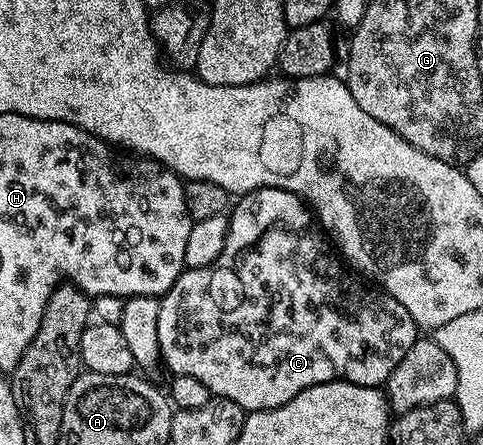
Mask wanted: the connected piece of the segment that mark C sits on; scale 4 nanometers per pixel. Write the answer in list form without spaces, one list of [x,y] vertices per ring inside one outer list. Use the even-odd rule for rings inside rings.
[[[263,186],[260,190],[244,194],[234,203],[230,211],[227,243],[221,256],[217,256],[217,260],[213,260],[207,266],[192,270],[184,269],[178,280],[169,287],[166,294],[162,295],[159,303],[159,352],[162,365],[168,366],[172,375],[184,374],[201,380],[201,384],[205,384],[205,388],[209,388],[214,397],[233,400],[233,404],[237,404],[244,412],[272,410],[293,400],[293,396],[297,396],[305,388],[313,388],[317,384],[326,382],[342,380],[358,386],[382,387],[415,343],[417,327],[413,316],[405,312],[405,304],[397,304],[397,300],[393,300],[393,296],[389,296],[382,288],[376,288],[362,277],[359,279],[354,276],[359,277],[348,269],[344,259],[333,249],[328,235],[319,225],[307,203],[293,191]]]

